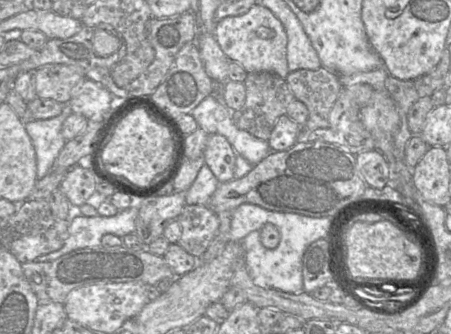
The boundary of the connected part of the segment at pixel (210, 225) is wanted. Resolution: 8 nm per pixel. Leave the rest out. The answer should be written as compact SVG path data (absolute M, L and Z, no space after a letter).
M186 205L177 218L181 226L178 244L190 255L200 259L215 237L219 218L209 205Z

